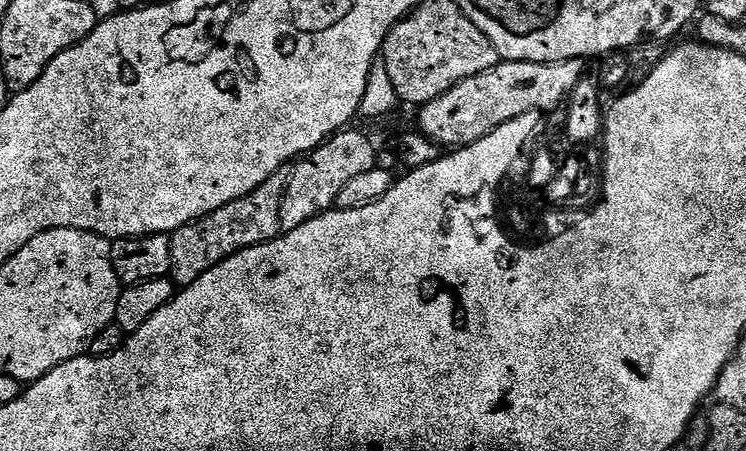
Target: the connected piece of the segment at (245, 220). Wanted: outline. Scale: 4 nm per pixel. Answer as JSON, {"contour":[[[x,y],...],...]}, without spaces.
{"contour":[[[287,167],[279,168],[274,174],[270,174],[270,178],[266,178],[266,182],[262,182],[262,186],[258,186],[250,194],[171,233],[172,271],[170,279],[177,286],[190,285],[198,278],[202,278],[202,274],[206,274],[211,268],[233,256],[235,252],[264,244],[268,240],[275,240],[281,235],[280,215],[282,214],[282,198],[288,185],[288,174]]]}

